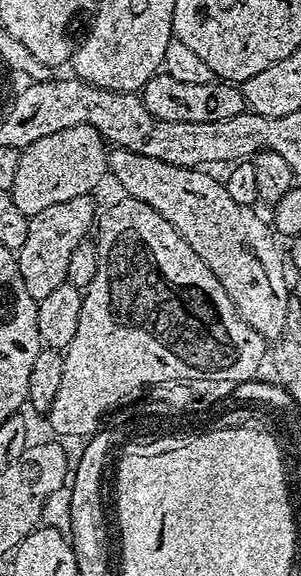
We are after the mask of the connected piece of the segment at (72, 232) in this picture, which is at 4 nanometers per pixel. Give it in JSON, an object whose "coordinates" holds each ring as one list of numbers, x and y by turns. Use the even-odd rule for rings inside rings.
{"coordinates":[[91,196,66,199,66,203,54,203,54,207,46,207,46,211,38,211,38,215,28,218,26,243,18,251,16,262,22,271,22,279,26,283,26,292,40,302,46,299,57,287,62,287,68,279,70,271,70,255,74,247,88,236,88,228,93,228]]}

